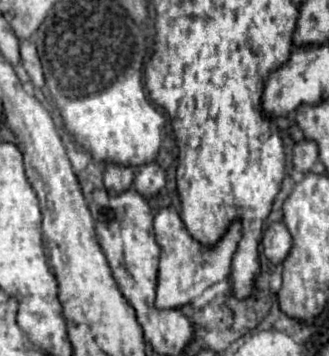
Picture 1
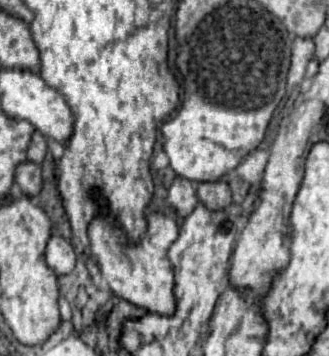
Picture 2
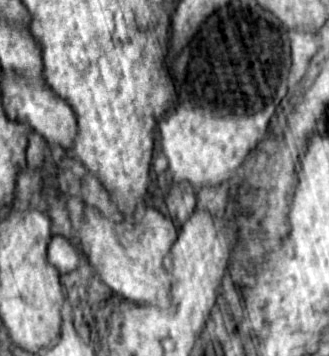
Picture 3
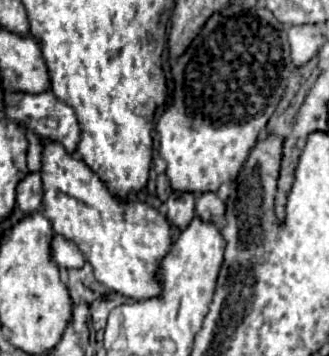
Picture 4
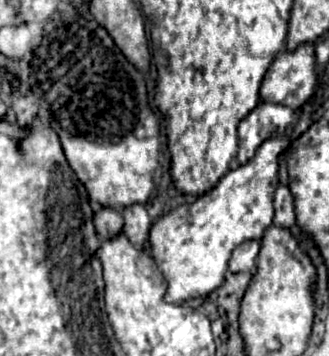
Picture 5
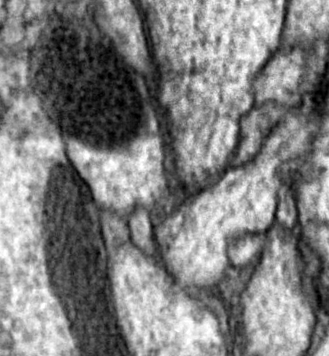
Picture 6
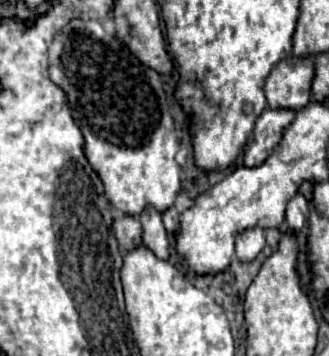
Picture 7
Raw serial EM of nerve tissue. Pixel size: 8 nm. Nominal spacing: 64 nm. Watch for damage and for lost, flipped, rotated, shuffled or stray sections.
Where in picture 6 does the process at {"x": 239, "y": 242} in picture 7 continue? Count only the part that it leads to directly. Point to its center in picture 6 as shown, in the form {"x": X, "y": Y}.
{"x": 242, "y": 253}

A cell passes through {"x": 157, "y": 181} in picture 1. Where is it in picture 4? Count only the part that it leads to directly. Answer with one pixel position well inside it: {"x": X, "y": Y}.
{"x": 180, "y": 206}

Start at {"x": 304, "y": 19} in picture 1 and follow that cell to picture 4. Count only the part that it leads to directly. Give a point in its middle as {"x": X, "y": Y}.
{"x": 21, "y": 66}

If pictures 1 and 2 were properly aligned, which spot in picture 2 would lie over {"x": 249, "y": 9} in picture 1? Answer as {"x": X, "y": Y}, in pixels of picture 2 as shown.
{"x": 76, "y": 22}

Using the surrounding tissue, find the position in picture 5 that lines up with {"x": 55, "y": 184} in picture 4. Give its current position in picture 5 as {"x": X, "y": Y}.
{"x": 260, "y": 191}

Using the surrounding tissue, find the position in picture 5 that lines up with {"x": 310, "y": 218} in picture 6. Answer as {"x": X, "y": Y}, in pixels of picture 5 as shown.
{"x": 307, "y": 224}

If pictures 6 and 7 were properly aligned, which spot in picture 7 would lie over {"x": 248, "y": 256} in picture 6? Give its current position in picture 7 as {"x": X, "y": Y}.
{"x": 257, "y": 253}

